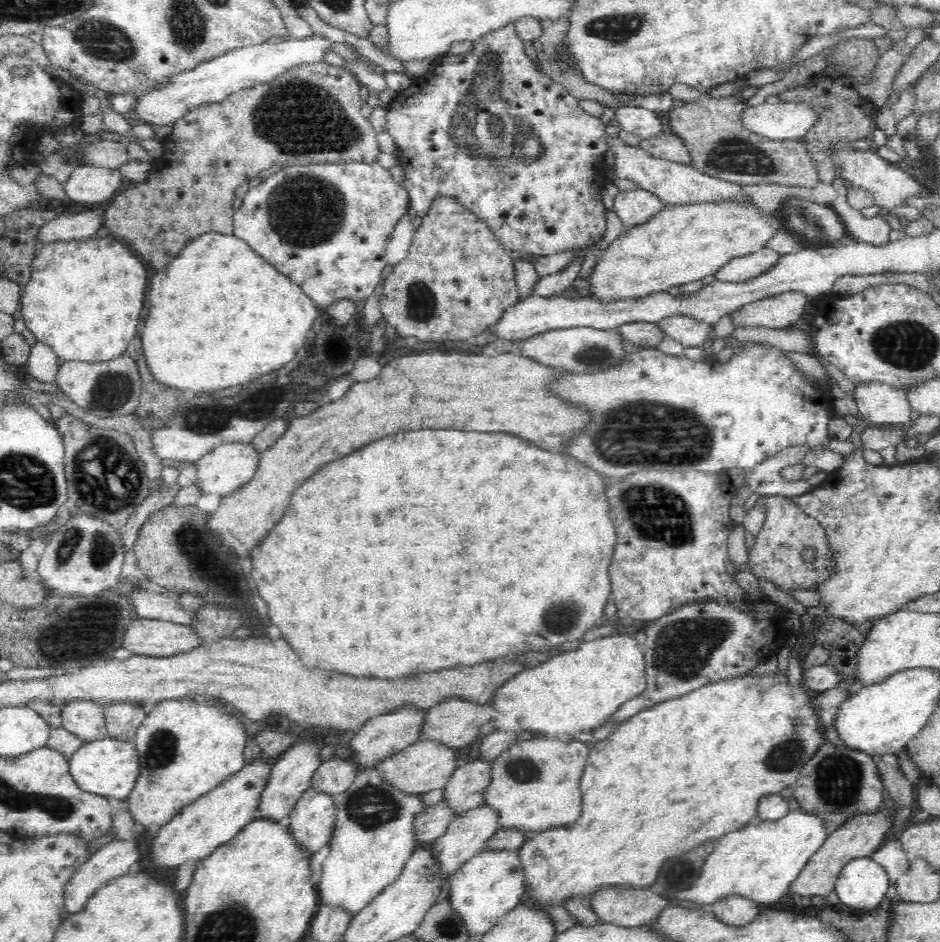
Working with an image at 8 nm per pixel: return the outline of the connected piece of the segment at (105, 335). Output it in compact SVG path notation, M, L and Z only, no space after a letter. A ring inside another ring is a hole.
M112 236L85 239L56 239L40 243L30 262L30 279L22 287L20 316L34 336L52 346L66 361L109 361L128 348L138 336L140 312L146 304L148 272L138 254L128 244Z

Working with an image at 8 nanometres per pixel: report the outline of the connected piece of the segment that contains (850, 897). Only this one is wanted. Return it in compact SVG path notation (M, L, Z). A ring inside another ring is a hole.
M871 857L853 858L841 870L836 880L835 891L842 906L855 911L868 910L872 906L879 908L886 900L886 890L890 886L888 871Z

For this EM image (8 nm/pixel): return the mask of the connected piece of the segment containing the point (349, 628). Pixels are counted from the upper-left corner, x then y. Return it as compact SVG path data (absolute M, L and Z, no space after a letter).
M416 430L410 434L394 434L390 438L382 438L370 446L364 446L362 450L348 454L346 458L338 460L338 462L330 462L330 466L324 466L318 474L314 474L314 478L306 480L292 496L290 506L282 518L282 522L270 532L270 538L266 542L262 542L262 546L258 546L258 550L254 550L252 564L254 564L254 580L260 588L259 595L264 598L264 602L268 604L268 616L272 620L274 626L278 626L284 634L284 638L288 642L292 642L292 646L298 650L298 654L302 654L302 658L306 658L306 662L310 664L320 664L338 672L350 672L350 674L372 674L372 676L394 676L409 675L414 672L428 672L428 670L438 670L438 668L446 668L452 664L475 665L486 660L494 661L504 659L506 654L526 654L526 652L553 652L559 644L564 642L574 642L592 630L594 626L605 622L604 608L608 604L608 599L612 594L611 580L609 579L610 566L613 565L613 559L618 547L618 536L612 524L610 517L610 499L607 494L607 486L604 484L604 475L596 470L592 470L590 466L582 464L578 458L562 454L562 452L552 452L546 448L540 448L532 442L526 442L518 436L512 434L478 434L478 432L458 432L458 430Z

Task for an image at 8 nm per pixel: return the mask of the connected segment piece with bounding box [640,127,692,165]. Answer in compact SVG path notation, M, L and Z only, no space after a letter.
M667 127L658 131L654 136L643 139L640 146L658 158L685 165L692 164L692 155L686 143Z

